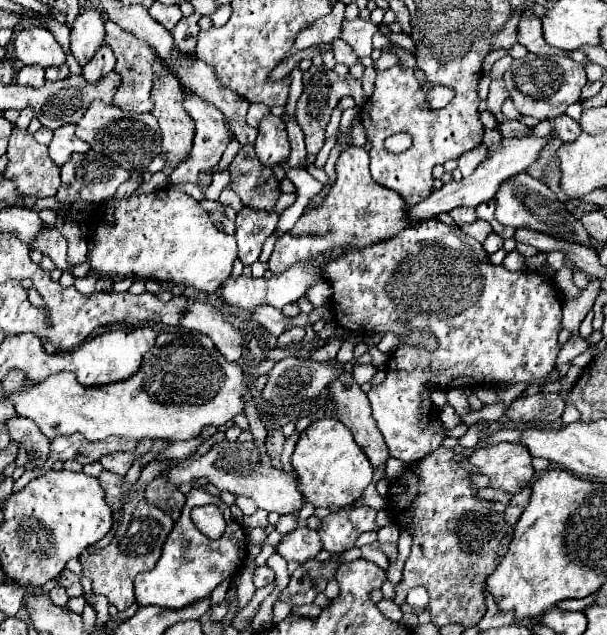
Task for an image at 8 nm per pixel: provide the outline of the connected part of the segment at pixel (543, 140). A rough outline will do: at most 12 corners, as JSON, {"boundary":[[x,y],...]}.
{"boundary":[[502,139],[488,159],[408,207],[412,223],[476,207],[524,173],[554,139]]}

